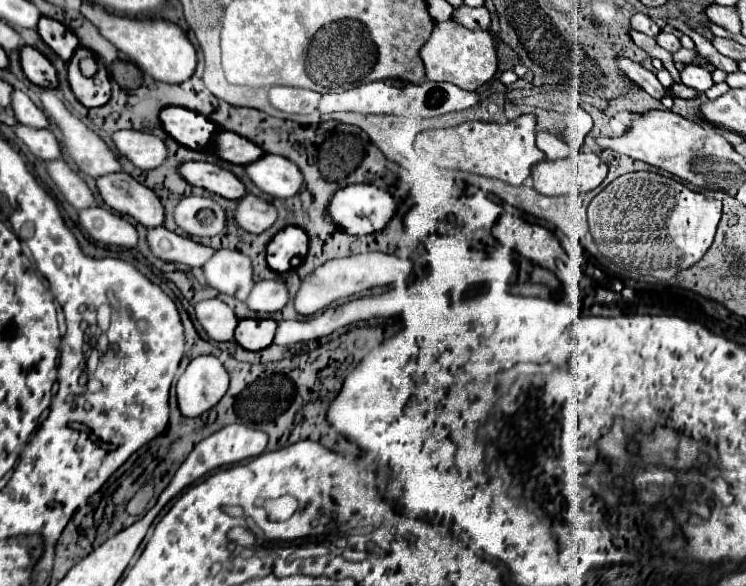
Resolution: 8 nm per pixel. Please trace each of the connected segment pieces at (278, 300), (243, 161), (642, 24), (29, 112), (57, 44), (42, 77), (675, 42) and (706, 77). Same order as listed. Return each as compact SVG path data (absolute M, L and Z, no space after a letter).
M260 280L252 286L246 306L254 312L276 312L282 310L288 302L288 290L284 282L278 280Z
M228 130L218 132L218 136L214 140L214 150L222 160L240 164L240 166L246 166L264 154L260 146L256 146L250 140L238 136L234 132L228 132Z
M634 14L632 16L632 28L642 32L642 34L648 34L648 36L656 36L660 32L660 28L654 24L654 20L648 18L646 14Z
M22 90L12 92L12 110L18 122L32 128L48 128L48 118L44 116L44 112Z
M42 16L40 22L38 22L38 34L66 62L72 58L74 50L78 48L78 38L74 36L74 32L70 32L58 20L52 20L52 18Z
M22 46L20 48L20 64L22 64L22 70L24 70L24 74L28 76L30 82L34 82L42 88L56 88L58 86L54 66L36 48Z
M660 32L660 34L656 36L656 42L658 42L662 48L666 48L668 52L676 52L676 50L682 48L682 46L680 46L680 40L678 40L674 34L668 34L668 32Z
M688 64L682 72L680 72L680 78L686 86L692 86L696 88L698 92L706 92L714 82L712 82L712 76L706 68L698 66L698 64Z

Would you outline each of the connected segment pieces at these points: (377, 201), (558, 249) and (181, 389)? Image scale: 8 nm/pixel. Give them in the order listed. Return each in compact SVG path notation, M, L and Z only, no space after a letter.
M348 184L344 188L338 188L326 206L328 218L340 230L354 234L354 236L364 236L364 234L382 230L388 224L388 220L394 216L394 212L396 212L394 198L386 190L380 190L372 184Z
M504 212L498 218L498 222L492 228L492 234L500 242L514 240L514 242L502 242L502 244L552 272L556 272L556 260L566 260L564 248L560 246L560 242L554 238L550 230L538 224L528 224L522 218L512 216L508 212Z
M216 356L194 358L178 380L178 406L188 418L210 410L228 390L228 372Z

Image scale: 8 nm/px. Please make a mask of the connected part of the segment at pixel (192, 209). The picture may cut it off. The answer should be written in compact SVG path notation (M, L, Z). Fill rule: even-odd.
M186 196L174 208L176 224L190 236L216 236L222 232L226 214L212 200L202 196Z

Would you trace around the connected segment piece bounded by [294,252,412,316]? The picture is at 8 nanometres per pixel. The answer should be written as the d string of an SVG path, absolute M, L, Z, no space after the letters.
M366 252L366 254L354 254L354 256L346 256L346 258L332 258L302 280L300 290L294 298L294 308L296 308L296 312L300 312L304 316L310 316L320 310L326 310L332 302L354 296L362 290L404 282L410 272L412 272L410 260L404 260L404 258L398 258L392 254L384 254L384 252Z

